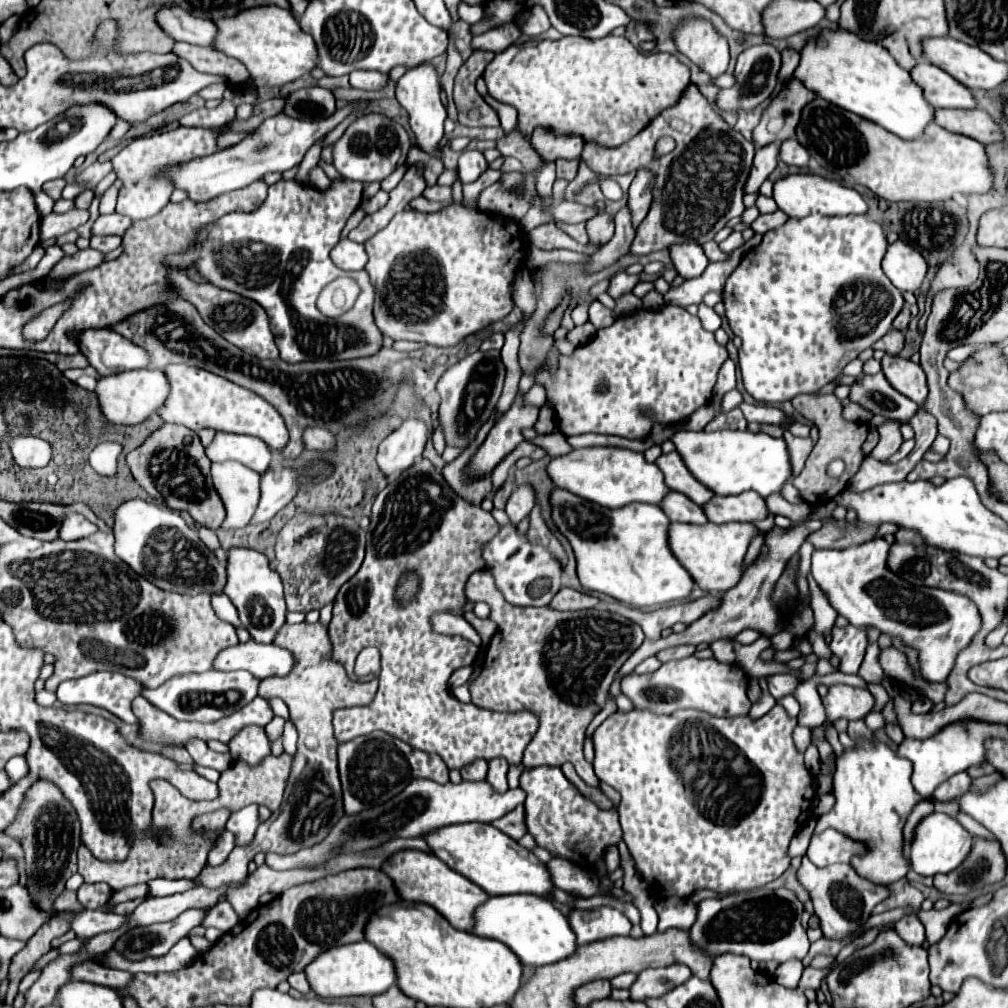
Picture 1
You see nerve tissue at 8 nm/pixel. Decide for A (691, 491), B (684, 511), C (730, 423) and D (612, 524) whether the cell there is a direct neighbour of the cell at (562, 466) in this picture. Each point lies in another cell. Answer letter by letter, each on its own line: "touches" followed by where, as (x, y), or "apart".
A: touches (663, 475)
B: touches (665, 498)
C: apart
D: touches (605, 506)

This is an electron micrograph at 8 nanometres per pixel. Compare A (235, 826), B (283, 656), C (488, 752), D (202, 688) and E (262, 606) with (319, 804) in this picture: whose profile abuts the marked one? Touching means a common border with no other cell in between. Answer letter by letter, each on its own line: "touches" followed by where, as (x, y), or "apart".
A: touches (252, 839)
B: touches (293, 668)
C: touches (351, 679)
D: touches (258, 687)
E: touches (279, 632)

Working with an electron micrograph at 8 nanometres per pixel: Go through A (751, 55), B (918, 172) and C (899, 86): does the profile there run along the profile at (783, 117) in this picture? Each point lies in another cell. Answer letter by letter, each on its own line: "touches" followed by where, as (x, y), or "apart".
A: touches (770, 97)
B: touches (800, 116)
C: touches (805, 85)

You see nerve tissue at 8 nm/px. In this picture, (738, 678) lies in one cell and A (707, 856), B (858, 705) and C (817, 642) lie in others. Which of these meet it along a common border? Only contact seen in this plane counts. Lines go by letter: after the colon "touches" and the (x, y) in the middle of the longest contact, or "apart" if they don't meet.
A: touches (689, 708)
B: apart
C: apart

